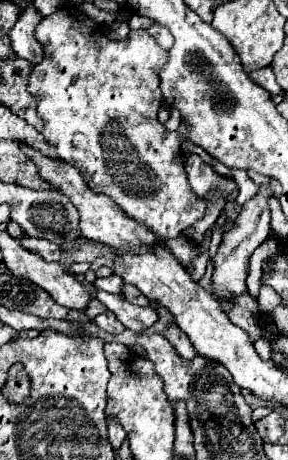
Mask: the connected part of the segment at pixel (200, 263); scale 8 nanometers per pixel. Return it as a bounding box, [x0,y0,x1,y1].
[192,253,210,281]

